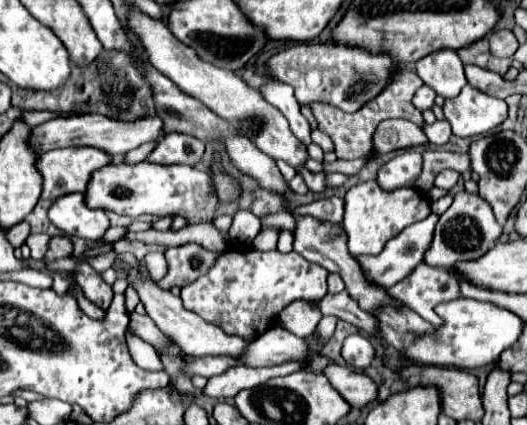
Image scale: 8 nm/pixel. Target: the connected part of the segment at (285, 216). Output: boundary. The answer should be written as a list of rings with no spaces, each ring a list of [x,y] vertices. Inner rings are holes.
[[[282,212],[282,214],[268,214],[268,216],[264,216],[262,218],[262,222],[264,224],[268,224],[270,220],[274,220],[274,224],[278,224],[278,226],[282,226],[284,230],[288,230],[288,232],[294,233],[296,224],[294,218],[290,216],[290,212]]]

